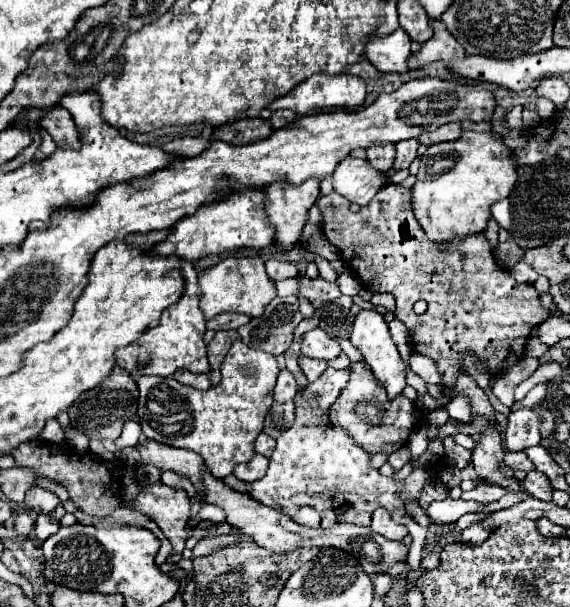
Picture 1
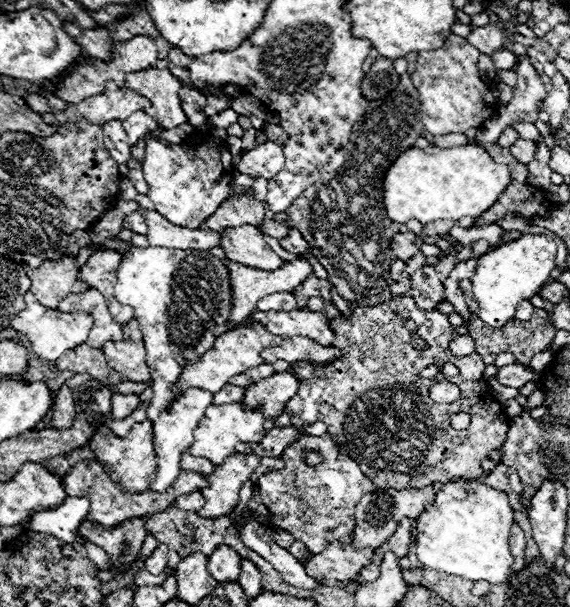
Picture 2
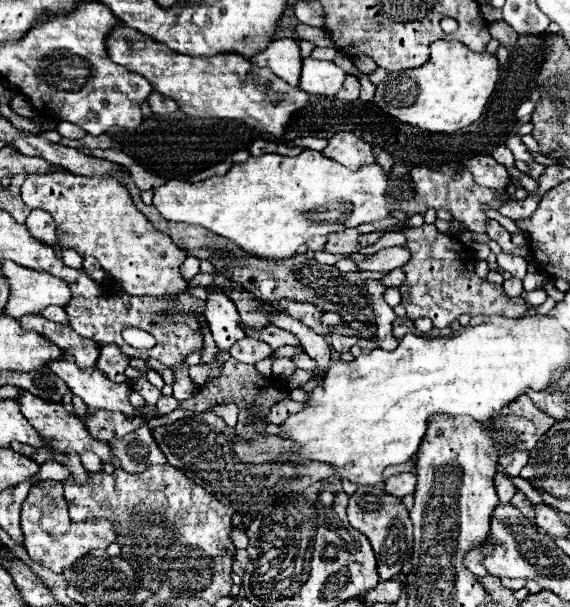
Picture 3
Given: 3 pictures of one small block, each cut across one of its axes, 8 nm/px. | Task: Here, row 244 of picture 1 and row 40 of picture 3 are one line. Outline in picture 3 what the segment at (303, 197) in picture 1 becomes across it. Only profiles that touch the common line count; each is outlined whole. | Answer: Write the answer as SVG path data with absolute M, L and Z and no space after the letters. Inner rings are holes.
M282 38L270 42L270 46L250 58L250 62L258 68L270 68L272 74L288 82L290 86L298 86L300 70L302 70L302 56L298 42L292 38Z

